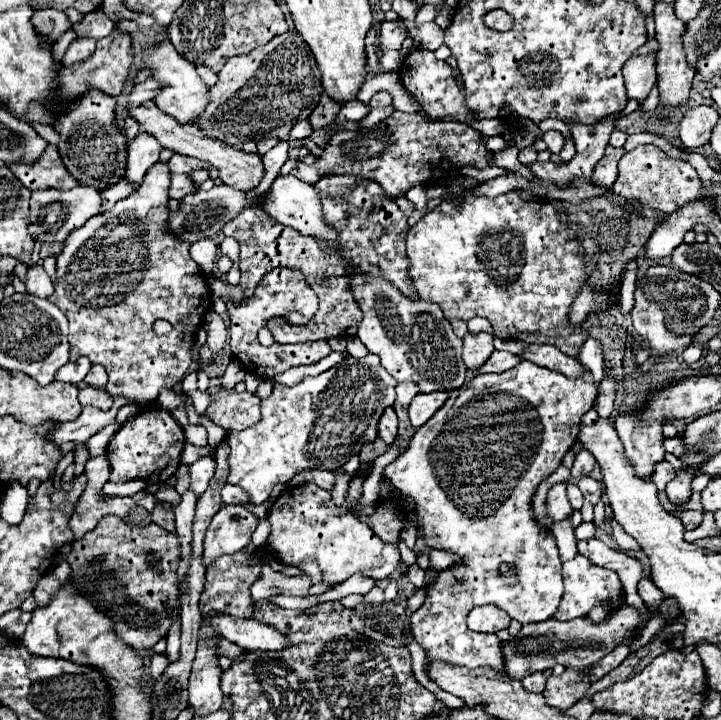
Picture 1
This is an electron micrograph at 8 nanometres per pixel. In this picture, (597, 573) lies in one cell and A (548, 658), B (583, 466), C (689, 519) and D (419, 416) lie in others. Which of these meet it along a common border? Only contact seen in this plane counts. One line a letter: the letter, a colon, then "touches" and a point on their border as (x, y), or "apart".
A: touches (569, 619)
B: apart
C: apart
D: apart

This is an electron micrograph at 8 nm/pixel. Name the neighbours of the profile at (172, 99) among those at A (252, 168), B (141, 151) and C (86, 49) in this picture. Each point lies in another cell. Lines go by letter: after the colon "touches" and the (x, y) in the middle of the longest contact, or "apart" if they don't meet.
A: touches (169, 114)
B: apart
C: apart

